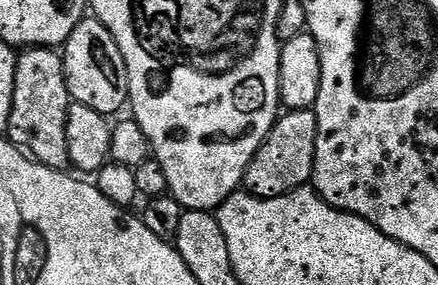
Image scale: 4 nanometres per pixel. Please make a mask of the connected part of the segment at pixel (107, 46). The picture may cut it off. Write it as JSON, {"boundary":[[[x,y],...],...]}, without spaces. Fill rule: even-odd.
{"boundary":[[[86,16],[71,31],[69,40],[63,46],[63,60],[65,63],[65,86],[69,88],[70,98],[83,107],[91,107],[91,111],[99,111],[106,119],[112,118],[121,108],[129,105],[129,76],[127,67],[123,63],[123,55],[107,27],[96,17]]]}

